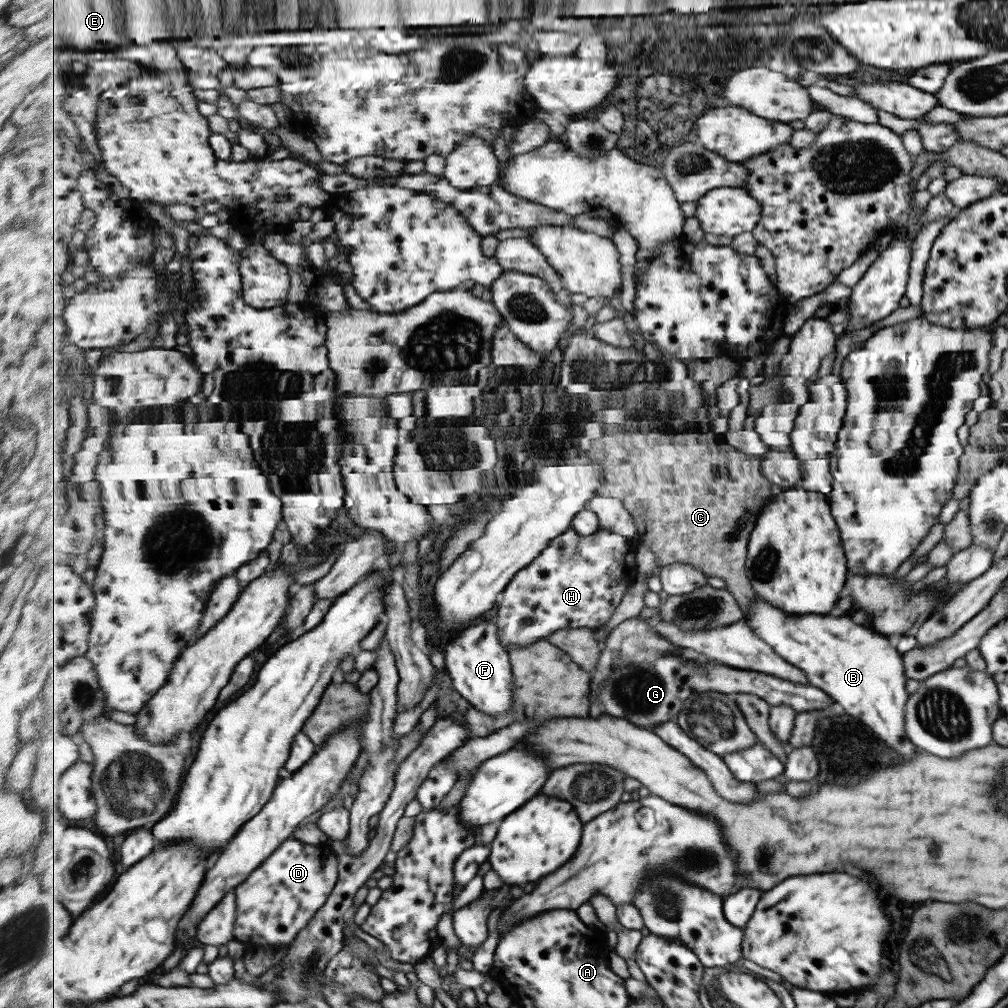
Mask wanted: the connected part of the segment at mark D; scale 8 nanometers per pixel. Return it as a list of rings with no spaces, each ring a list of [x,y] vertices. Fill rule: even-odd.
[[[291,838],[239,885],[235,938],[251,950],[291,944],[326,904],[339,882],[339,858],[327,844],[311,845]]]

